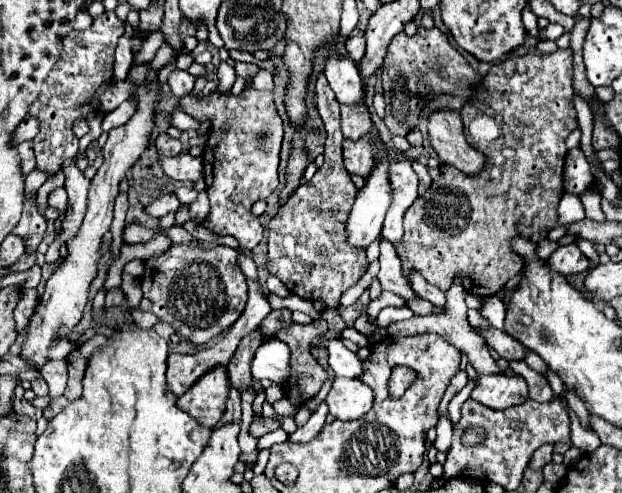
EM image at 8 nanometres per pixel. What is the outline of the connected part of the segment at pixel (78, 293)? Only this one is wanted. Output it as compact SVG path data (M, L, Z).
M149 64L133 66L127 80L135 82L137 90L133 98L137 100L137 112L135 116L121 128L113 128L109 132L109 138L103 146L103 166L97 170L97 176L91 180L89 188L89 198L87 198L87 212L85 218L79 226L79 232L75 238L67 242L67 256L65 260L55 268L53 276L45 284L45 292L39 298L35 312L27 324L27 338L21 346L21 356L27 358L37 370L49 362L49 360L65 360L73 348L69 340L69 332L75 328L75 324L83 316L83 308L89 298L89 284L93 282L97 274L97 262L101 256L101 240L103 234L109 230L111 220L113 220L113 202L115 196L119 194L119 182L125 178L127 170L137 162L137 158L147 150L149 146L149 134L153 130L153 104L159 96L159 80L157 72L149 68Z

